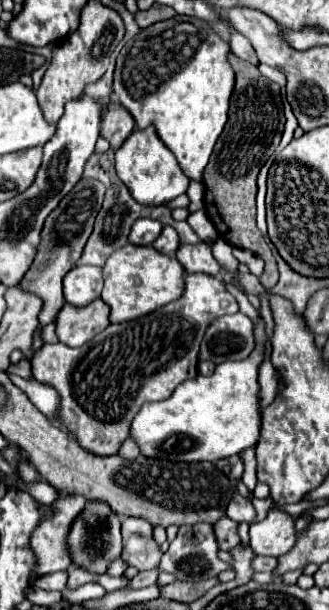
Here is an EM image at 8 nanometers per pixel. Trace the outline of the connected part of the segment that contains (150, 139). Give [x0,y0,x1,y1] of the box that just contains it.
[116,128,190,206]

